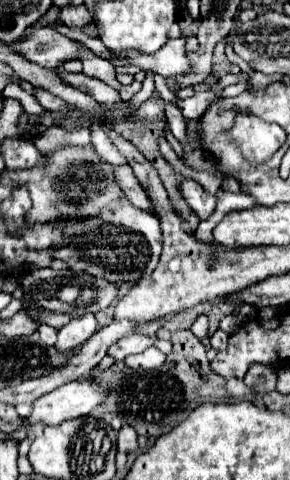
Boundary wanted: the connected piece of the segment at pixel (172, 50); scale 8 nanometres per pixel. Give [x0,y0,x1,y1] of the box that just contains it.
[121,34,193,76]

